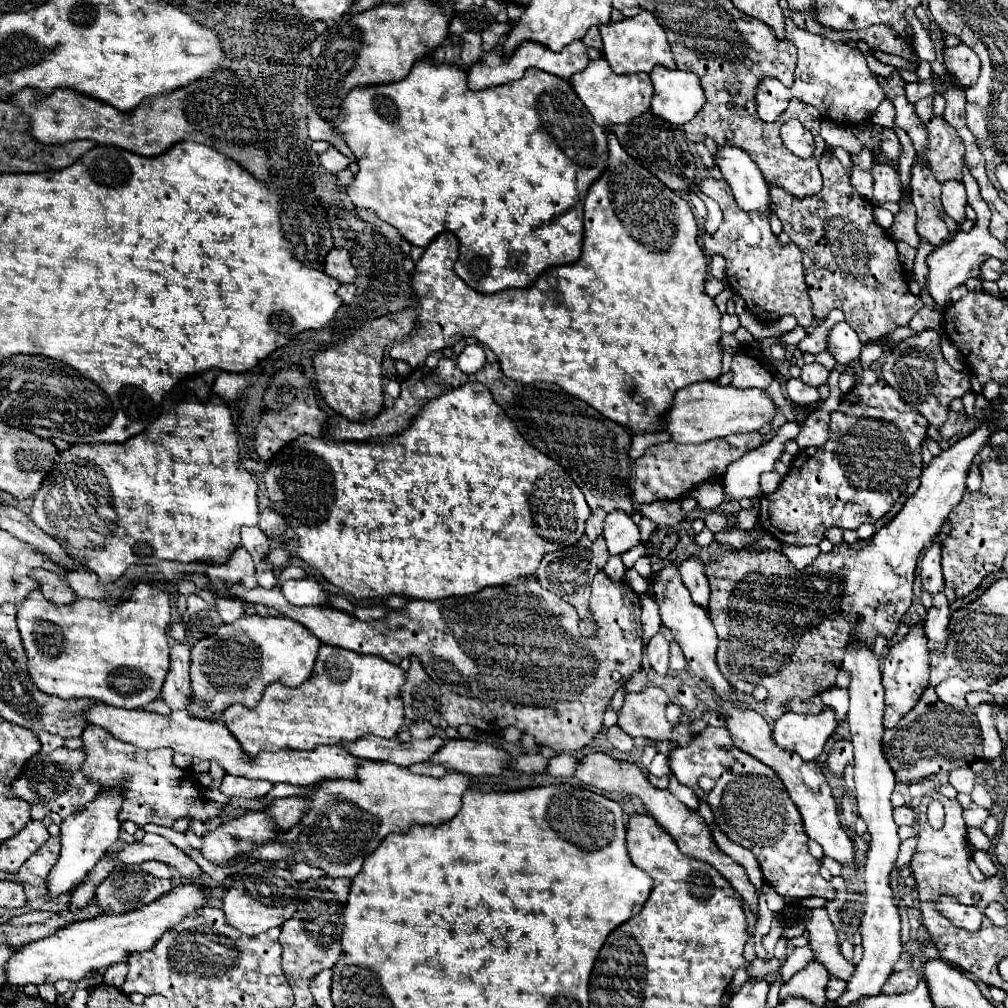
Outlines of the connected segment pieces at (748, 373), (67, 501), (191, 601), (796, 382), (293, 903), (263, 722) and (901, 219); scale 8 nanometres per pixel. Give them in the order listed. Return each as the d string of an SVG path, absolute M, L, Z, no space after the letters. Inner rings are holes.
M737 350L731 364L733 372L733 386L735 388L767 388L773 380L769 368L765 368L755 356L747 354L745 350Z
M191 394L173 398L167 396L163 402L163 414L151 422L141 434L131 436L129 440L121 444L73 444L67 450L59 450L55 456L55 466L53 470L45 476L41 488L37 490L31 506L31 520L47 534L57 538L71 556L79 558L85 562L89 570L93 570L99 576L101 584L115 582L121 578L131 564L155 564L159 560L179 560L179 562L227 562L229 552L235 550L241 544L239 538L239 528L241 526L257 526L259 524L259 506L257 506L257 484L253 476L243 468L239 460L239 446L237 446L237 434L235 426L231 420L229 406L221 402L221 398L209 398L207 402L197 400Z
M193 594L187 597L186 611L189 615L194 615L202 610L211 610L211 609L215 609L215 605L205 602L199 596Z
M789 378L787 380L787 396L795 404L811 404L811 402L819 400L817 388L805 386L799 378Z
M247 864L239 874L233 876L233 884L223 898L223 914L231 928L247 936L257 936L273 926L281 926L293 916L297 908L297 880L289 870L279 866Z
M321 644L313 674L307 682L297 688L273 682L265 688L263 698L255 708L233 704L223 712L223 722L251 758L261 750L313 750L319 744L331 746L345 740L357 740L361 734L393 738L401 732L405 722L399 694L405 678L405 670L399 664L387 662L381 656L357 654L339 646Z
M901 200L901 212L895 216L895 222L891 226L891 232L899 232L901 240L905 240L909 246L919 248L921 240L915 232L915 214L913 214L913 204Z

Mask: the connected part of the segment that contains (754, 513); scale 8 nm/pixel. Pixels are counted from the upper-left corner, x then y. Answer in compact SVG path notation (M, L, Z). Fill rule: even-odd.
M759 496L753 498L751 502L753 502L753 508L751 508L751 510L741 510L739 516L737 516L737 524L739 524L741 528L745 528L745 530L755 528L755 526L757 526L757 520L759 520L759 518L757 518L757 516L759 516Z

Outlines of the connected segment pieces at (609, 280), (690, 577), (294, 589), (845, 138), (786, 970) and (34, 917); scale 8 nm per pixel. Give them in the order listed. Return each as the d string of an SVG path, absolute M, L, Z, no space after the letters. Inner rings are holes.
M611 128L605 130L607 134L607 144L609 144L609 164L597 182L591 184L587 198L585 198L585 234L583 234L583 250L581 250L581 258L571 262L571 264L561 264L561 266L551 266L549 270L545 270L529 288L507 288L503 292L495 292L495 294L481 294L473 288L469 288L455 272L453 272L453 264L459 258L459 240L453 236L453 232L443 232L439 234L427 248L425 254L421 256L421 260L415 264L415 272L411 274L413 278L413 290L419 298L419 324L417 330L411 338L397 342L391 346L389 356L395 360L403 360L407 364L411 364L413 368L419 368L425 364L427 356L435 350L441 350L445 346L453 346L457 344L463 336L471 336L477 342L481 342L483 346L489 346L499 364L501 370L507 378L515 380L515 382L523 382L523 384L533 384L533 382L551 382L561 386L565 392L569 392L571 396L587 402L589 406L593 406L597 412L601 412L605 418L611 418L623 426L627 426L631 430L631 434L643 434L643 432L657 432L659 430L659 418L669 410L673 396L677 390L693 384L693 382L703 382L703 380L717 380L721 376L721 348L719 348L719 340L721 340L721 312L717 310L713 298L709 298L705 294L705 280L707 280L707 258L703 248L699 246L699 228L697 222L693 218L693 212L689 208L689 204L675 194L673 190L669 190L657 176L649 174L649 170L645 170L637 160L633 160L619 144L617 136L613 134Z
M689 556L687 560L683 560L679 570L681 570L681 578L683 578L685 586L691 592L693 602L701 602L701 606L707 608L707 604L709 604L709 582L707 582L703 560L699 556Z
M311 576L305 580L287 580L285 584L281 584L281 590L287 602L293 606L311 606L327 600L325 590Z
M823 120L821 122L821 136L829 146L839 146L847 150L851 156L857 156L863 148L863 142L855 138L849 126L839 126L833 120Z
M811 946L795 948L795 950L791 952L791 956L783 962L781 970L779 970L781 976L783 976L783 982L787 982L793 974L797 974L799 970L803 970L809 962L813 962L813 956L815 956L815 952L813 952Z
M31 912L18 917L10 919L7 924L15 927L29 925L34 923L43 923L46 920L50 919L56 913L53 912Z

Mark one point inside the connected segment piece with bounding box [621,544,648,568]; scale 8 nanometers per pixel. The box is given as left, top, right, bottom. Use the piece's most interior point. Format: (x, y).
(630, 557)

